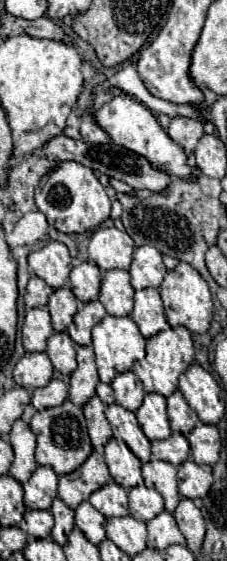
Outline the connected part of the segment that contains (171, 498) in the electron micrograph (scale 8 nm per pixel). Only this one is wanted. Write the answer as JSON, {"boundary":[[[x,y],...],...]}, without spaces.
{"boundary":[[[151,459],[151,461],[143,463],[143,479],[145,479],[147,487],[151,487],[163,495],[165,511],[173,513],[181,499],[179,491],[177,491],[177,467],[167,461]]]}

